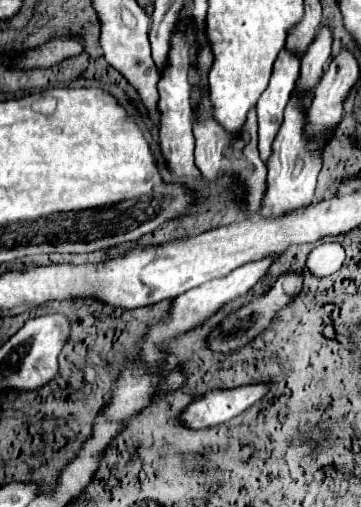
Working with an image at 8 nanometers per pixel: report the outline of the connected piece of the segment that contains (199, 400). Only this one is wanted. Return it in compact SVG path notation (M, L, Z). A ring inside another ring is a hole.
M251 383L233 389L207 391L195 397L179 413L177 421L189 429L207 429L213 425L221 425L257 403L269 391L269 387L271 383Z

